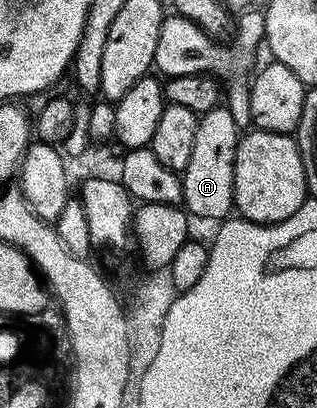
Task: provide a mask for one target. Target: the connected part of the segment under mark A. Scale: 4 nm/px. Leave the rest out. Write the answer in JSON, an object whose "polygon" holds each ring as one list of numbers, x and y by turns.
{"polygon":[[219,104,201,115,196,128,196,141,192,148,192,160,188,160,188,168,181,171,182,200,181,205,187,214,198,218,218,218,222,220,234,210,234,161,240,137,240,128,225,105]]}

